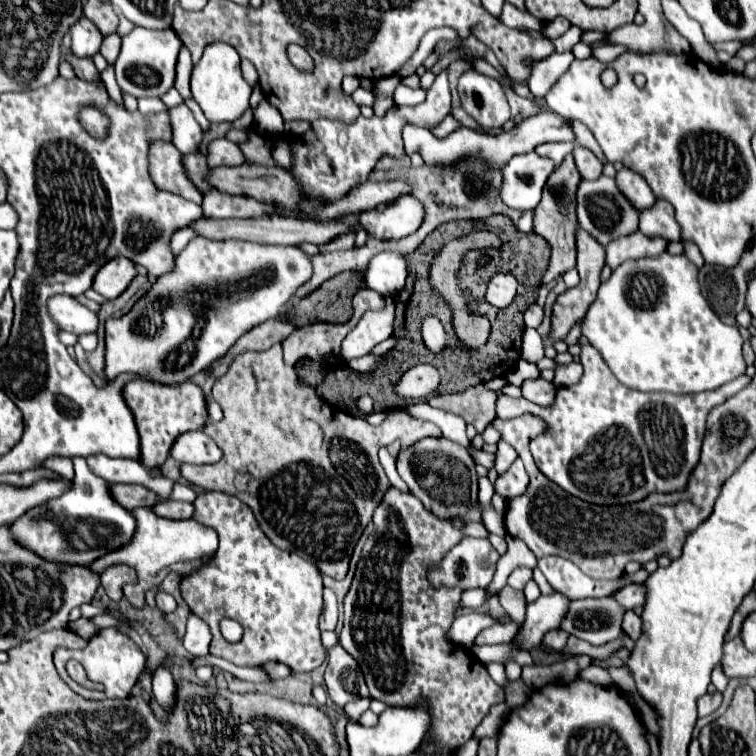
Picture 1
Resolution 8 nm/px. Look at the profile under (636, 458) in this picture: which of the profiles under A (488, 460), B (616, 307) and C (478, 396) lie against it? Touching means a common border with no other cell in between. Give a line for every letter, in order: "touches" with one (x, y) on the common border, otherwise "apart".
A: apart
B: touches (653, 391)
C: touches (495, 403)

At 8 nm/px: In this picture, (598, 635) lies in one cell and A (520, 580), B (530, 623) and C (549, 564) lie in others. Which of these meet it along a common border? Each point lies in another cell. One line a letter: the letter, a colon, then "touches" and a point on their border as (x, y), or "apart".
A: apart
B: touches (565, 614)
C: touches (591, 596)

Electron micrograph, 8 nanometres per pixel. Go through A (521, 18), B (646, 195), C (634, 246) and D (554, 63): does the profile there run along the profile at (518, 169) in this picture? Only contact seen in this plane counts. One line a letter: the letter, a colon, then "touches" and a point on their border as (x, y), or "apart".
A: apart
B: apart
C: apart
D: apart

